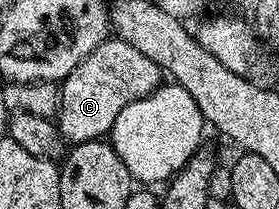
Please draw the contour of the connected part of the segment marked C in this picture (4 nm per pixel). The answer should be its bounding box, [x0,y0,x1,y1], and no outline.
[58,39,162,145]

